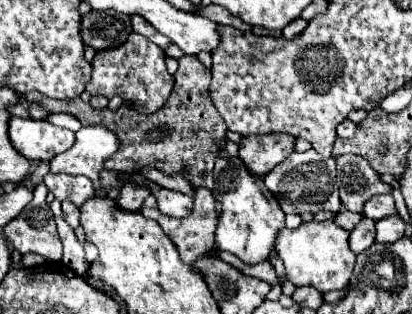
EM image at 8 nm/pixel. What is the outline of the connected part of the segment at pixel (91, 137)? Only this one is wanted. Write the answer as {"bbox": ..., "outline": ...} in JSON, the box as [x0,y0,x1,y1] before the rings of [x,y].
{"bbox":[49,125,119,191],"outline":[[[99,125],[81,127],[75,135],[77,135],[75,145],[67,153],[61,153],[59,157],[51,159],[49,173],[85,175],[93,181],[95,189],[99,191],[101,189],[99,173],[103,169],[103,163],[115,153],[119,141],[115,133]]]}

